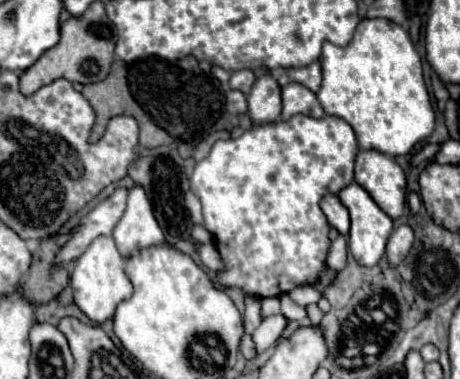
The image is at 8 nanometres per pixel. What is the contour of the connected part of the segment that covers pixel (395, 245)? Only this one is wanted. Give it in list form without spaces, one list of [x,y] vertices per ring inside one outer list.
[[[399,225],[397,229],[393,229],[389,243],[387,243],[387,259],[391,265],[401,263],[409,249],[413,245],[413,229],[409,225]]]

